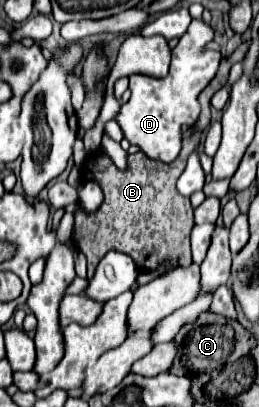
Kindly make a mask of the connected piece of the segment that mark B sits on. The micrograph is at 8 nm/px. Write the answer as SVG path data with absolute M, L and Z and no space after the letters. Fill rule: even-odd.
M230 56L222 58L216 76L210 80L204 92L200 92L200 104L202 104L200 118L192 126L194 130L192 136L188 136L182 142L182 152L172 164L152 160L142 152L138 152L138 154L128 154L126 170L118 170L108 154L92 152L86 156L84 166L80 170L82 180L98 182L104 192L102 208L98 208L96 212L86 212L82 206L74 210L72 242L88 258L88 278L94 276L98 256L104 256L111 250L130 254L136 266L144 272L156 272L162 262L168 262L168 270L180 266L186 268L192 262L190 256L190 230L194 226L192 206L190 200L176 190L176 180L184 172L188 156L196 152L200 146L200 134L210 124L210 98L216 92L216 88L222 88L226 84L230 66L232 66L232 58Z

